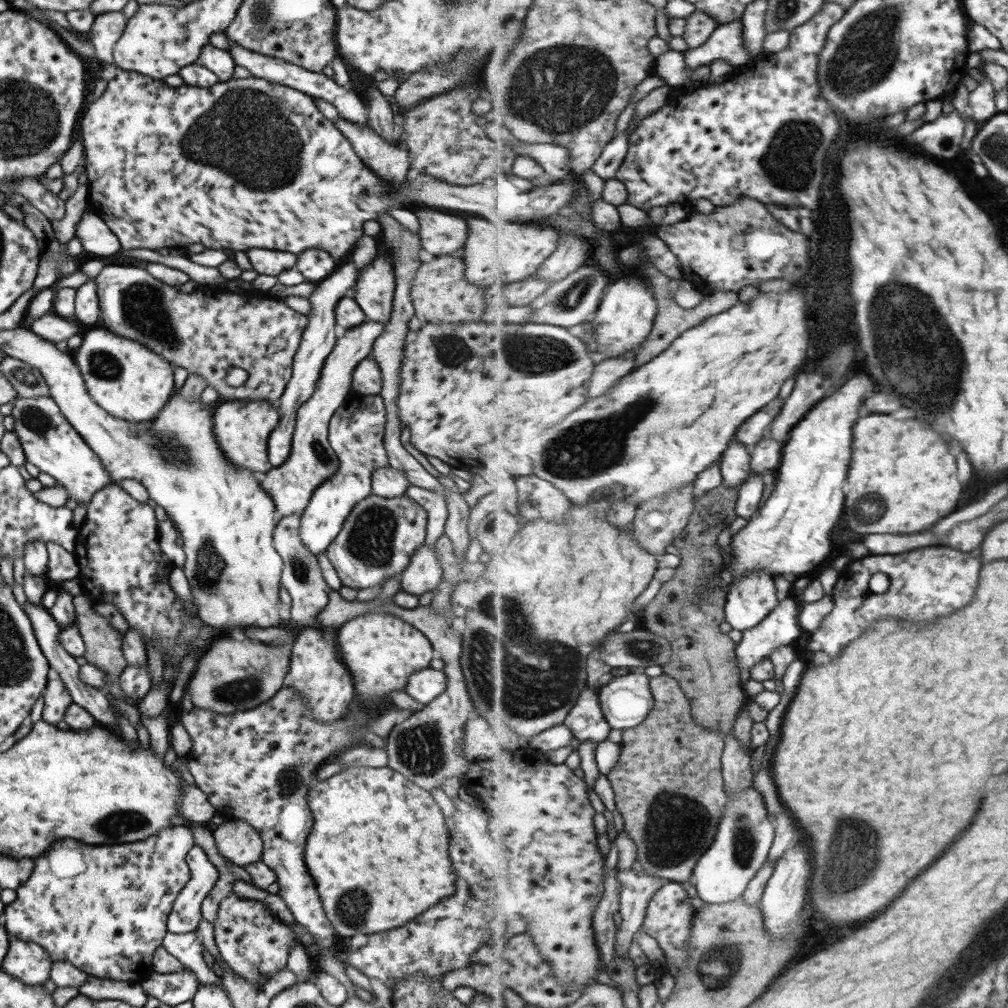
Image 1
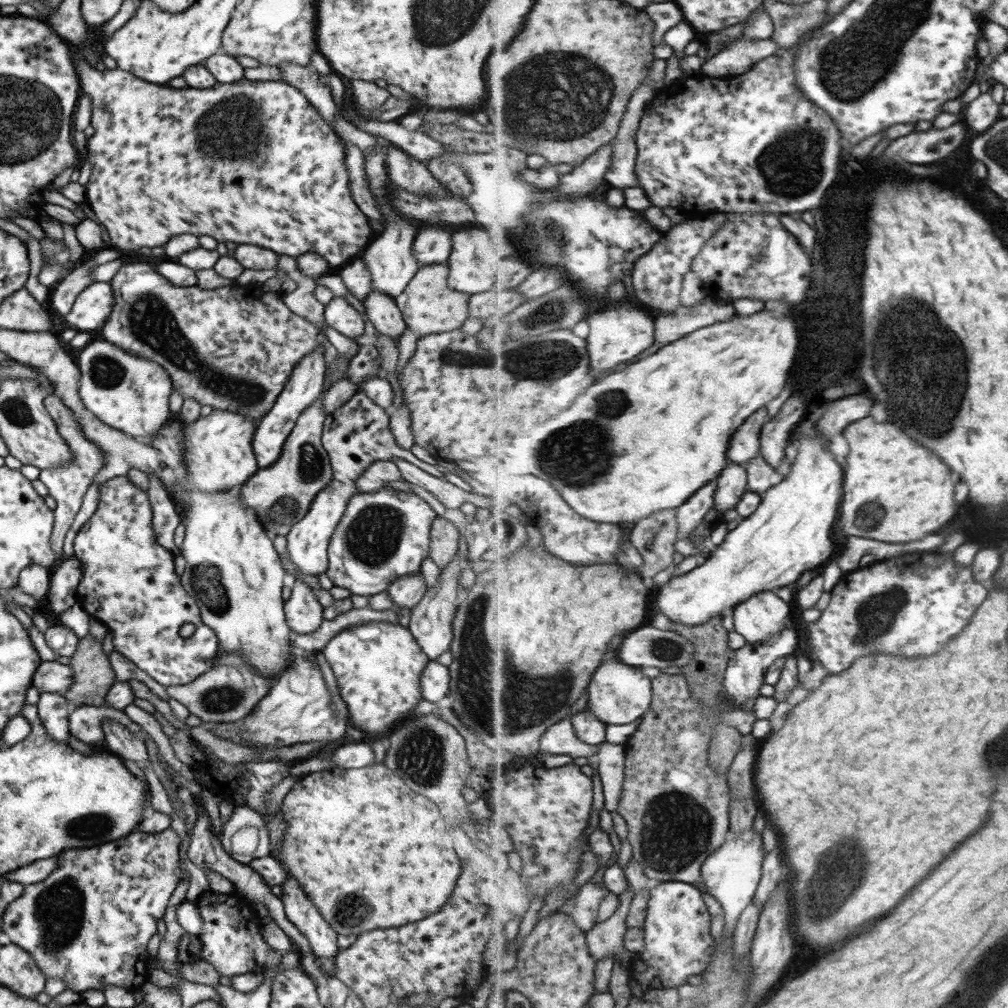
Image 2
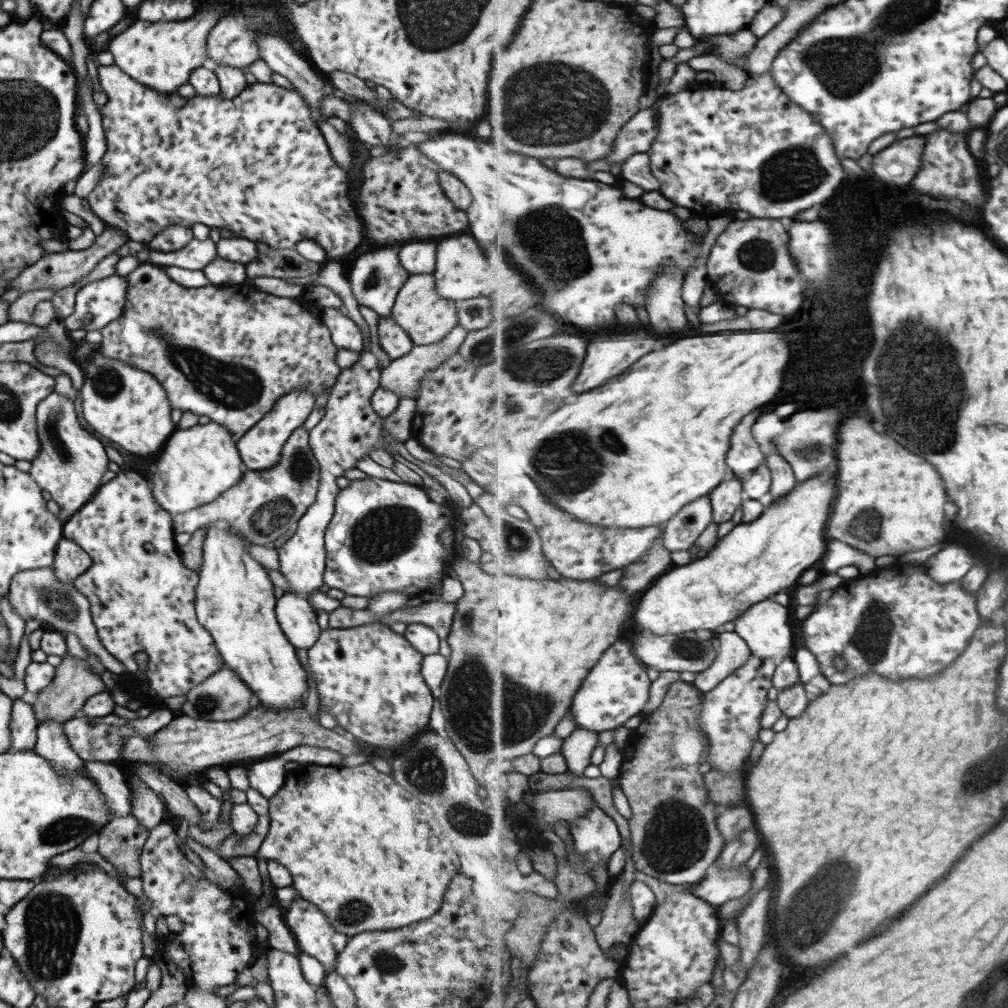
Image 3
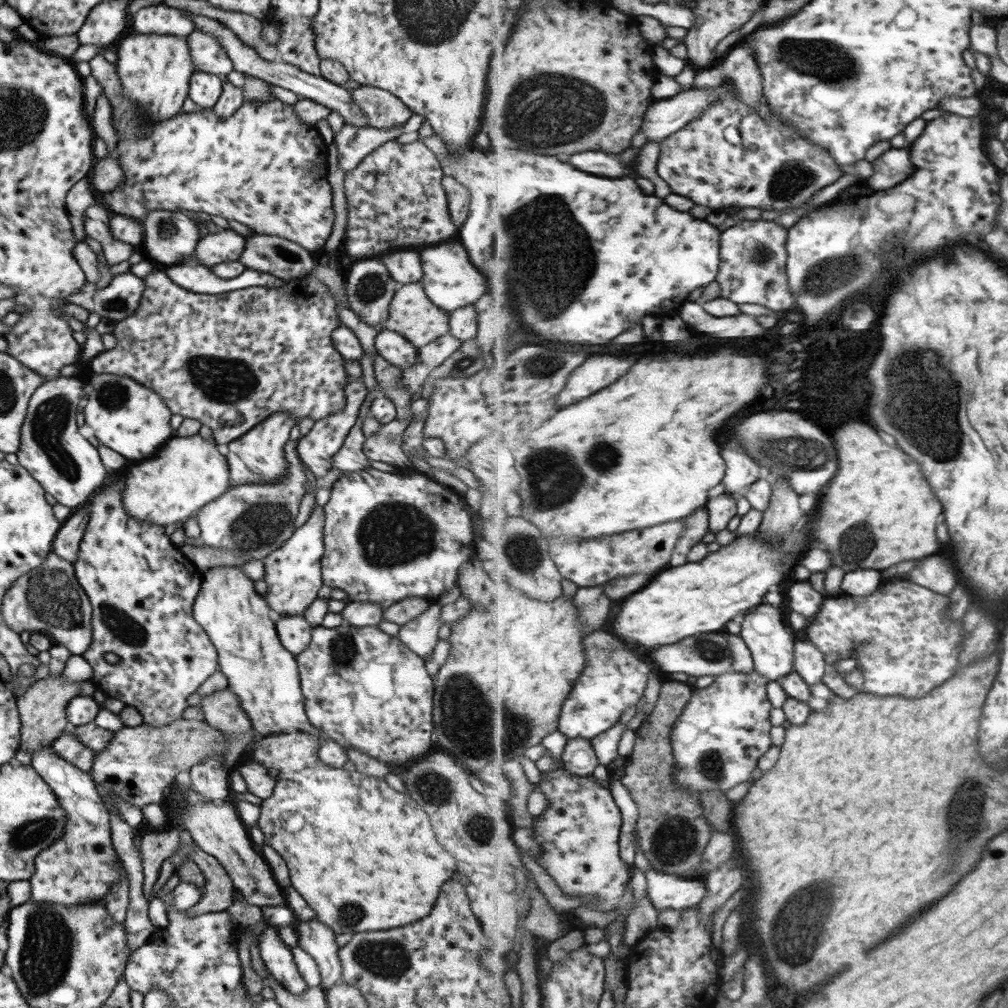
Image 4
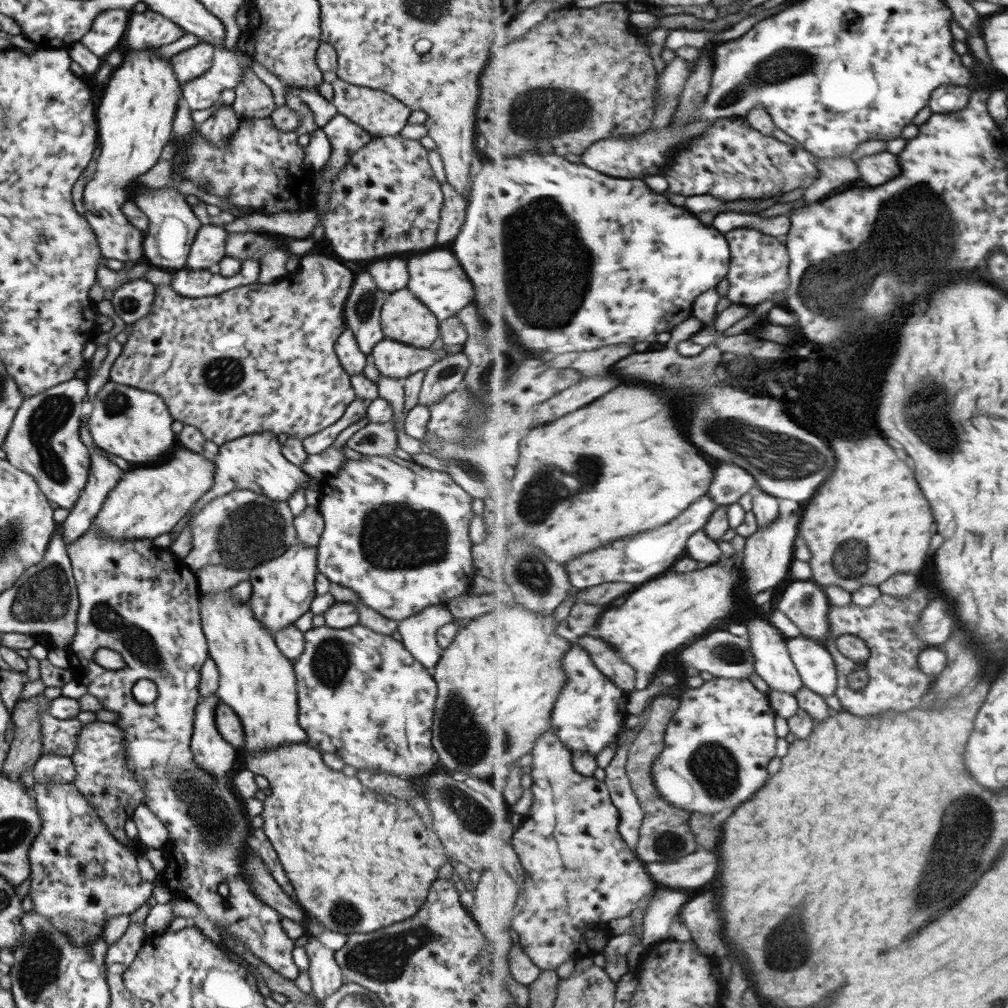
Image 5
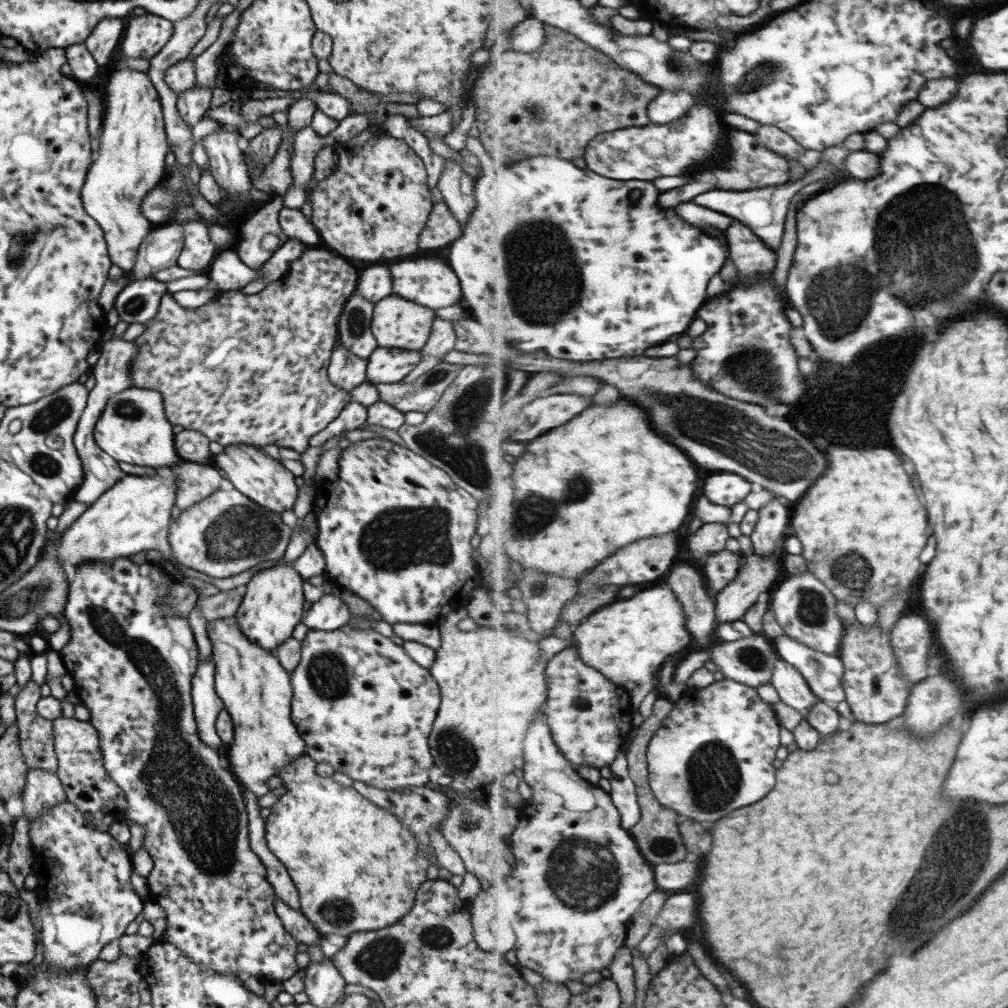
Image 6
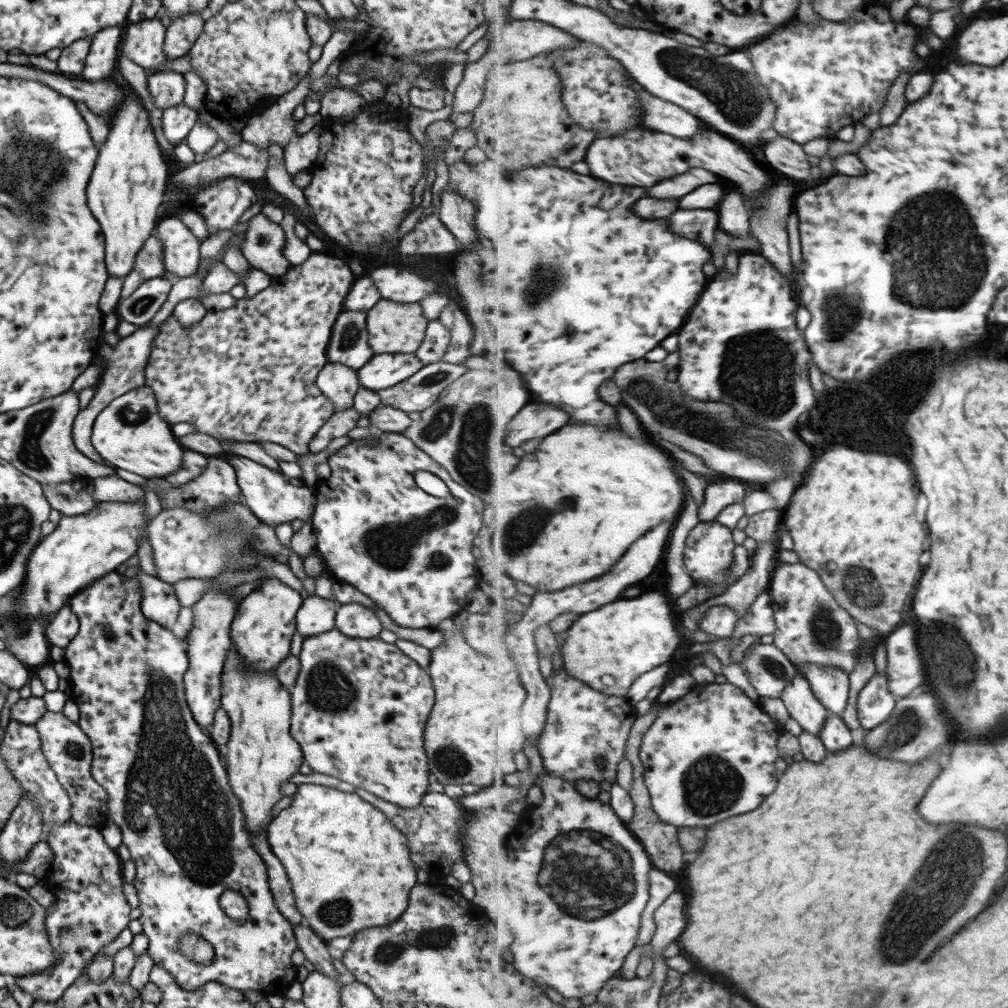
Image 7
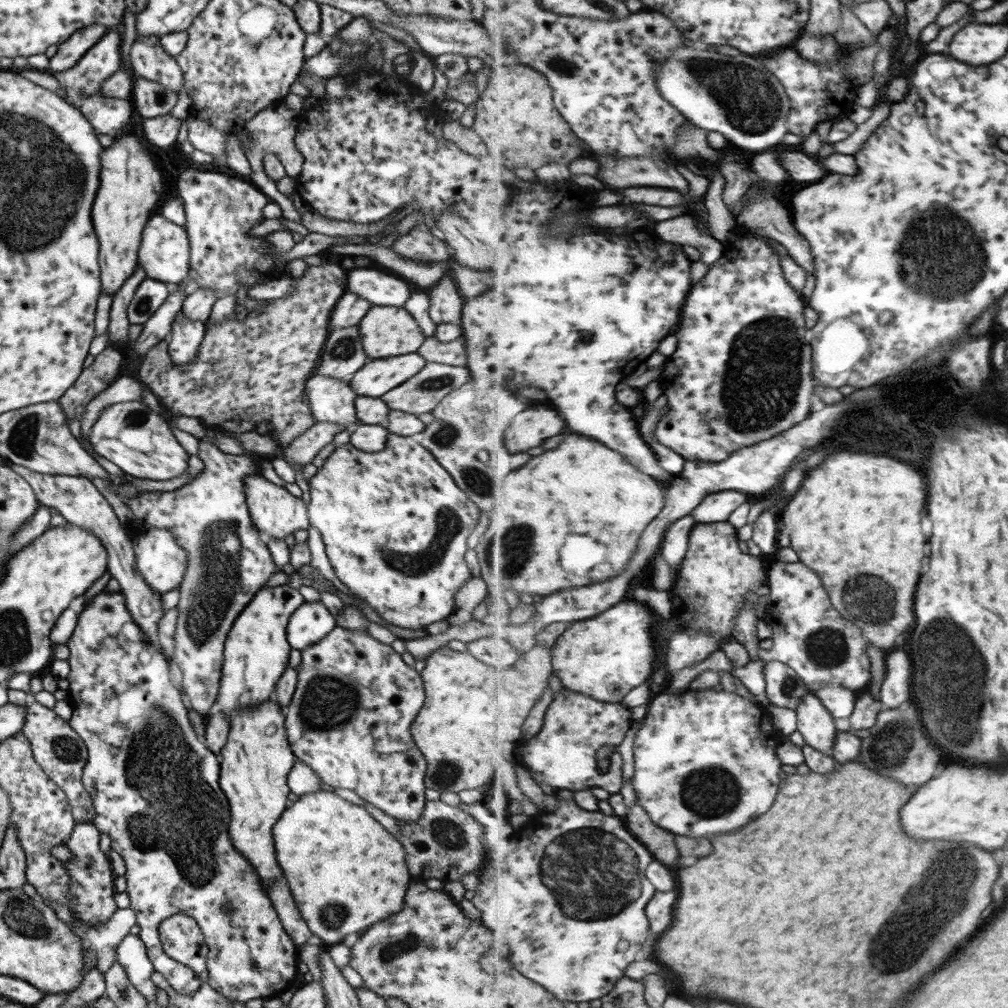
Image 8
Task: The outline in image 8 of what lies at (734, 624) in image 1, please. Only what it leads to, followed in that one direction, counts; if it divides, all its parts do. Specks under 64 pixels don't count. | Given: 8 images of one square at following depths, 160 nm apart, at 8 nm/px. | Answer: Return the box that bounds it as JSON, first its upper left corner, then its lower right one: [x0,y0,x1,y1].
[796,691,839,756]

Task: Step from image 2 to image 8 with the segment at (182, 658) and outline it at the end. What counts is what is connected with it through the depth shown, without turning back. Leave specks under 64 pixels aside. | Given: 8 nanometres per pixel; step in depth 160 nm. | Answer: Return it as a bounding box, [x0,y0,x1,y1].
[65,591,298,1002]

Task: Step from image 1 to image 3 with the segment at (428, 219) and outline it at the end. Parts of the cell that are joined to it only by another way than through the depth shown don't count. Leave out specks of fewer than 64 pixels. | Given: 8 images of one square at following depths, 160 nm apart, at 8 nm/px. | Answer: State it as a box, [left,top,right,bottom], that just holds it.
[398,240,436,275]

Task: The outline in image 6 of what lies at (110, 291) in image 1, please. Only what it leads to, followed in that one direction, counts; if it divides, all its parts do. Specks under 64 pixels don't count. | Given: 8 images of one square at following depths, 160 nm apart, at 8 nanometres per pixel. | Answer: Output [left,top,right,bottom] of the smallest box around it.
[129,247,357,454]

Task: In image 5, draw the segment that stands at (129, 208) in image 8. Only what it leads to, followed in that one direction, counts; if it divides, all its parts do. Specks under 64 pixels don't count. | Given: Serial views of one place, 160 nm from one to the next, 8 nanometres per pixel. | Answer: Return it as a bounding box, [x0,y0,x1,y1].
[82,49,182,262]

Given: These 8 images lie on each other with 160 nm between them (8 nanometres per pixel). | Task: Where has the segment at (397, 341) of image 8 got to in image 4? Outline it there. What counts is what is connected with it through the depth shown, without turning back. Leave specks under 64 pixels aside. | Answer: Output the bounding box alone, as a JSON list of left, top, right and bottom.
[382,282,448,349]

